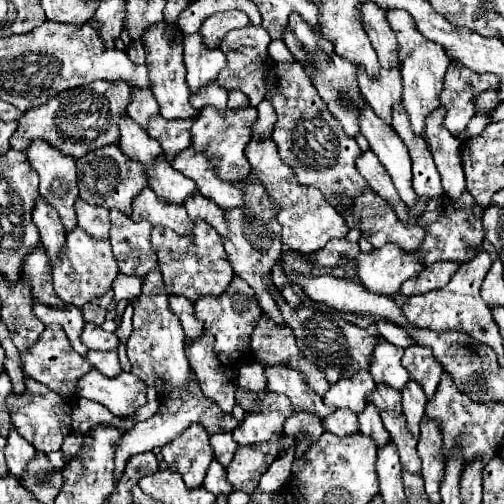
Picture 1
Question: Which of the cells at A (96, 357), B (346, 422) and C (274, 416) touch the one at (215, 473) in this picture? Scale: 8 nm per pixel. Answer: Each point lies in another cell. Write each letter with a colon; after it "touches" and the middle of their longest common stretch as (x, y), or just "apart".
A: apart
B: apart
C: apart

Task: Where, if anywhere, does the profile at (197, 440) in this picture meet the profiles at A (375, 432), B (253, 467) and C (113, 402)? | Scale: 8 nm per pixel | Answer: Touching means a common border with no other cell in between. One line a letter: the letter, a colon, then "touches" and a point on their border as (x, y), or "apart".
A: apart
B: apart
C: apart

